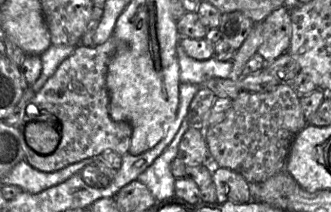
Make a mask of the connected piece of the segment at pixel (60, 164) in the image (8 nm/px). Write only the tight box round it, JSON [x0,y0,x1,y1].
[18,36,132,173]

